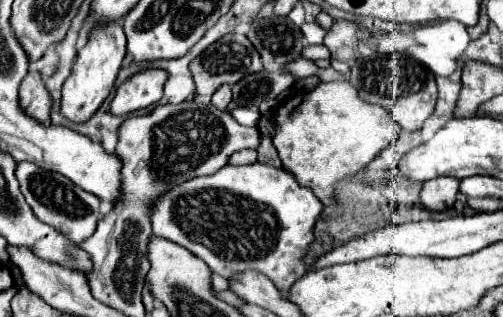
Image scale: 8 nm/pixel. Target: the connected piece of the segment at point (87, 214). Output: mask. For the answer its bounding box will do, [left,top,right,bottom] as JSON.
[16,161,100,243]

